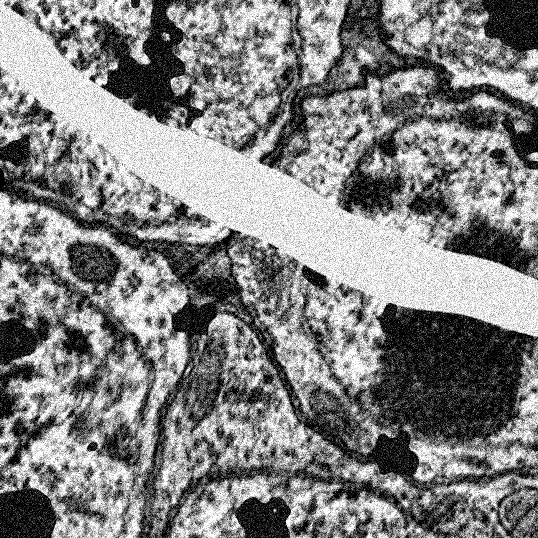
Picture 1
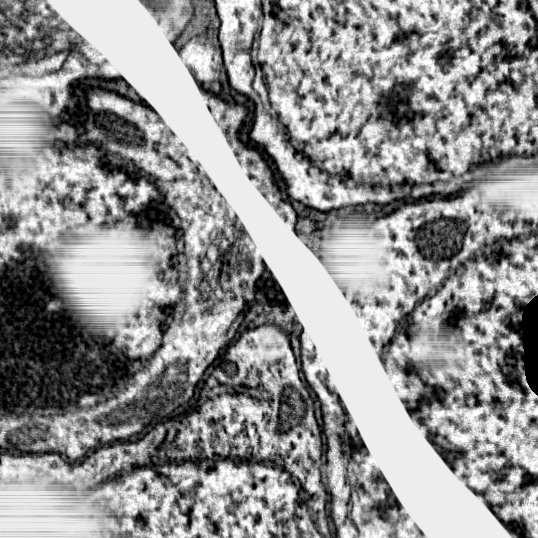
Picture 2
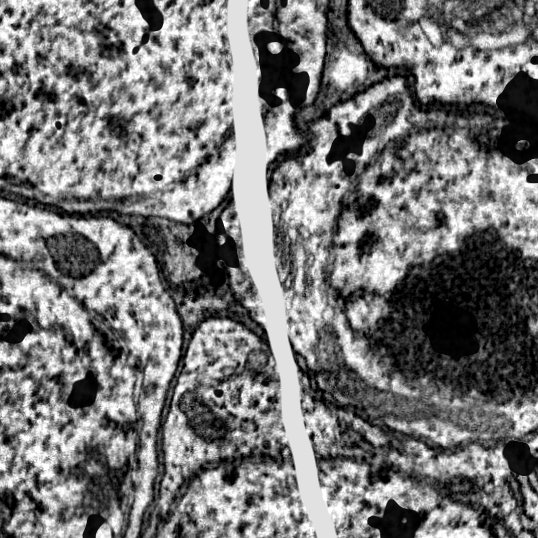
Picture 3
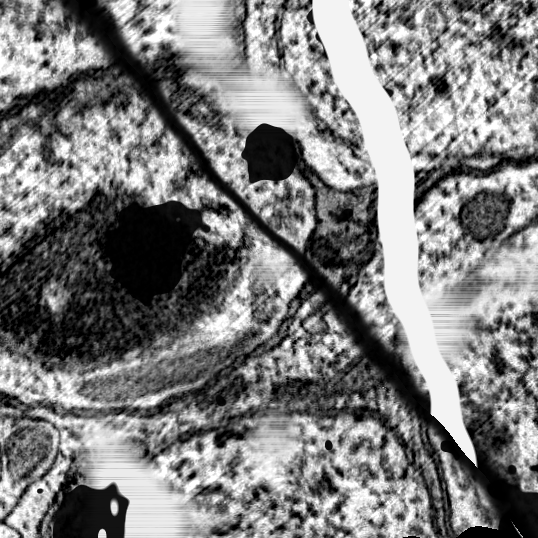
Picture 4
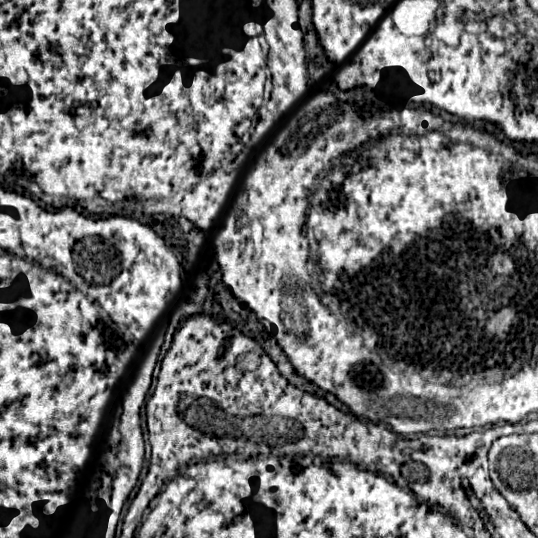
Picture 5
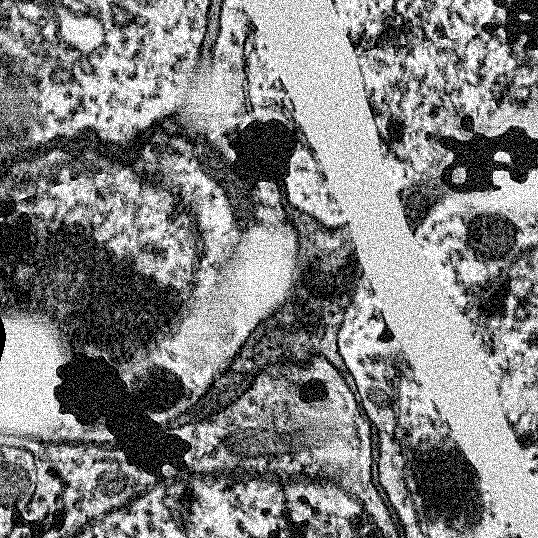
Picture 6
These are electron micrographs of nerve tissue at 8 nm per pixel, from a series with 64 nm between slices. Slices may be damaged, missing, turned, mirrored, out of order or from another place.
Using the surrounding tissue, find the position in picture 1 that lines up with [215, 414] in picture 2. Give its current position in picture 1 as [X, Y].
[278, 429]

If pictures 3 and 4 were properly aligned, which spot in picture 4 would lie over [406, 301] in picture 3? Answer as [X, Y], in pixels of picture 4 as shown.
[187, 257]

